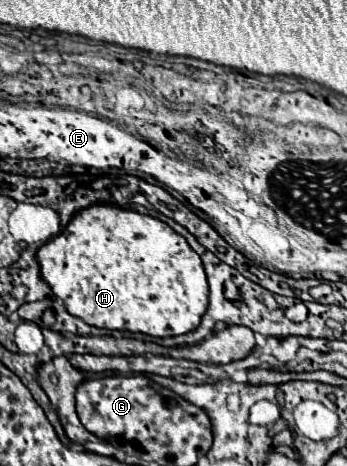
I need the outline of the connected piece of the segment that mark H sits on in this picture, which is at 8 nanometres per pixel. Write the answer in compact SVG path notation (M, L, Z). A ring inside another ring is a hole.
M94 204L88 208L78 210L72 220L66 224L66 228L52 240L48 240L46 244L42 244L36 250L36 260L40 264L40 274L42 278L48 282L48 286L52 288L54 296L58 296L66 310L72 316L82 318L86 324L96 326L96 328L108 328L108 330L128 330L128 332L142 332L142 334L150 334L150 336L178 336L178 334L186 334L190 330L194 330L200 324L200 318L204 314L204 310L208 308L208 282L206 282L206 272L202 266L200 256L190 248L190 244L186 242L186 238L182 238L180 234L176 234L166 222L140 214L136 210L126 210L120 208L118 204Z

